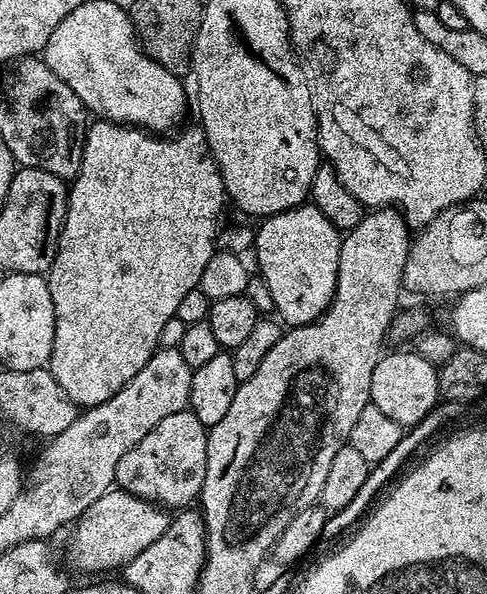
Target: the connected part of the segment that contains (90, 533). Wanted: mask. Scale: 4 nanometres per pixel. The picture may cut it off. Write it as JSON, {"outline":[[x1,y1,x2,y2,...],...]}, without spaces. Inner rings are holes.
{"outline":[[114,487,99,499,95,499,95,503,91,503,91,507,87,507,87,511,77,518,75,522,77,534,73,537,73,546,69,549,69,557,85,573,105,575,108,574,105,573,108,569,120,570,131,559,135,559,135,555,139,555,139,551,151,547,151,543,155,543,155,539,159,539,159,535,163,535,163,531,167,531,170,520,170,514,162,506,139,499,126,489]]}

